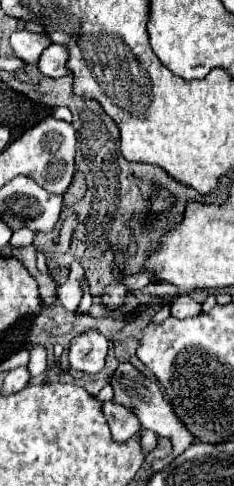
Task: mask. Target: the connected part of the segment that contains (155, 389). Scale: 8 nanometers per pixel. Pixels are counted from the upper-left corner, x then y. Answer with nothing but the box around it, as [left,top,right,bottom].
[110,363,194,457]

